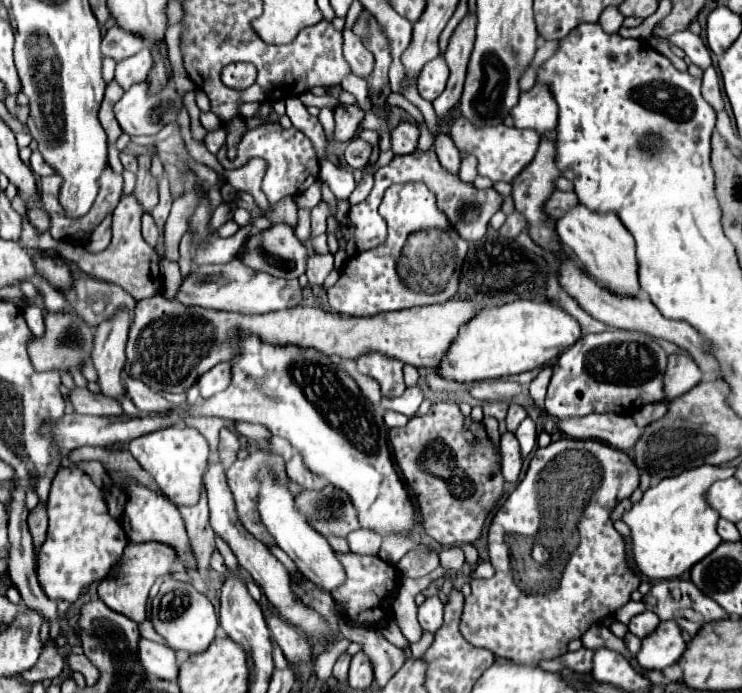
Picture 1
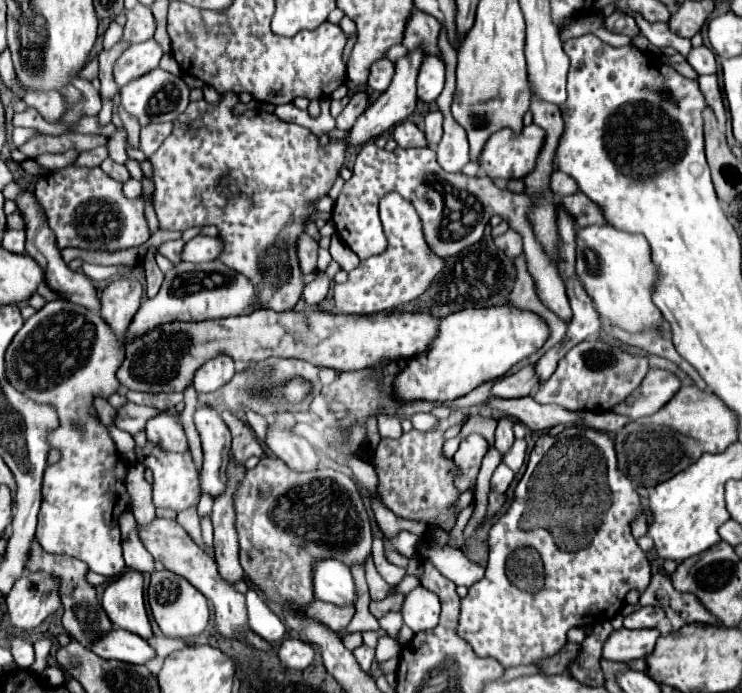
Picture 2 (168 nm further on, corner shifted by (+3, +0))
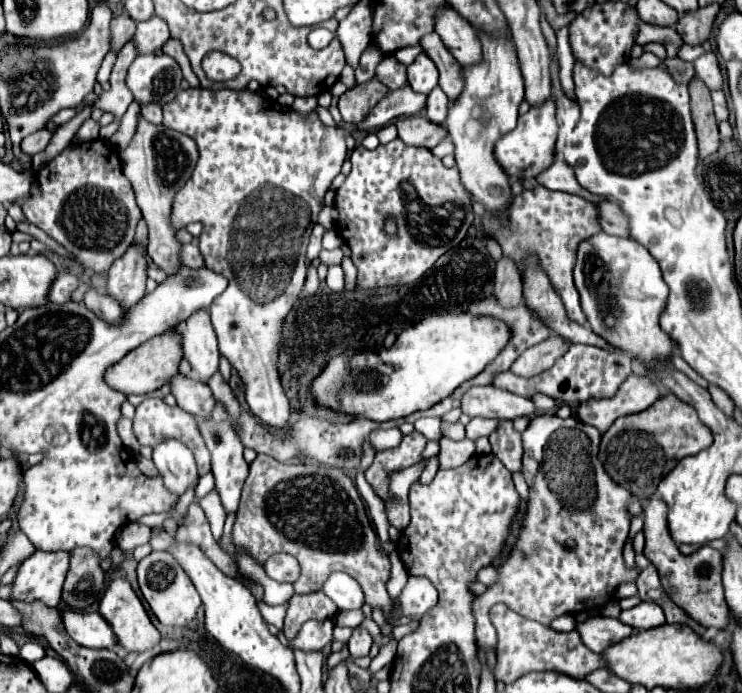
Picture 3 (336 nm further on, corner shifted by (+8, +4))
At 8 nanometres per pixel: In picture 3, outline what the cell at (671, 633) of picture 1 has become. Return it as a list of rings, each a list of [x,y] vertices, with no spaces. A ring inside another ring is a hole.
[[[589,617],[583,623],[577,623],[575,631],[579,631],[581,641],[585,641],[589,649],[603,653],[605,647],[629,637],[635,629],[613,617]]]

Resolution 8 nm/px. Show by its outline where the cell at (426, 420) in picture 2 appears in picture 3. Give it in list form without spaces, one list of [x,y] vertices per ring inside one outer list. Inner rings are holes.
[[[425,417],[425,419],[419,419],[415,423],[415,429],[419,433],[425,435],[427,441],[439,441],[443,435],[441,435],[441,429],[439,429],[439,423],[441,419],[433,419],[433,417]]]

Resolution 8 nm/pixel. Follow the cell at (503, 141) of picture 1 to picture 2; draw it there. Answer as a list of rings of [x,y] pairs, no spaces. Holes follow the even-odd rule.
[[[534,123],[524,127],[520,133],[514,133],[512,129],[502,129],[500,133],[490,135],[478,159],[482,173],[488,175],[490,179],[506,179],[506,181],[526,177],[534,169],[536,157],[542,149],[542,141],[544,141],[544,131]]]

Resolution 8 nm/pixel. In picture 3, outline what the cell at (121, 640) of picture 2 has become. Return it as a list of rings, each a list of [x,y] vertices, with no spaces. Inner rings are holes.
[[[61,611],[61,619],[69,637],[89,649],[111,649],[117,645],[111,627],[99,613]]]

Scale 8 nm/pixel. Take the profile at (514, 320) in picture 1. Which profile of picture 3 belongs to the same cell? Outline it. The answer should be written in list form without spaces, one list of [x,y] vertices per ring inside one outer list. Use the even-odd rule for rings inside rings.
[[[431,315],[421,319],[417,325],[411,325],[409,329],[403,329],[393,347],[369,353],[345,353],[345,357],[333,357],[325,369],[311,381],[309,395],[313,401],[329,411],[345,413],[353,417],[365,417],[371,421],[391,421],[399,417],[407,417],[415,411],[429,409],[441,399],[449,397],[463,381],[475,377],[485,369],[487,363],[491,363],[501,349],[507,345],[511,333],[509,327],[493,317],[481,317],[481,315]]]

